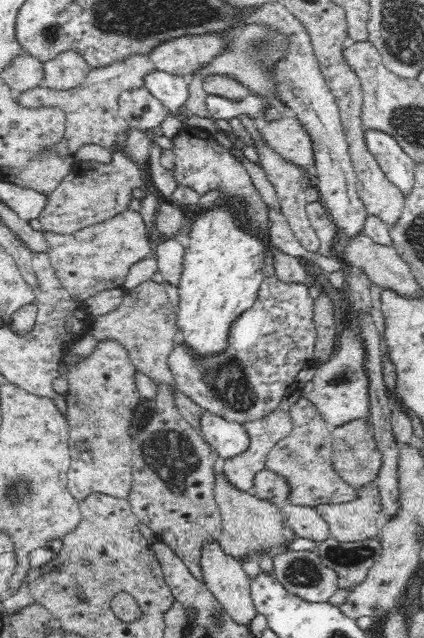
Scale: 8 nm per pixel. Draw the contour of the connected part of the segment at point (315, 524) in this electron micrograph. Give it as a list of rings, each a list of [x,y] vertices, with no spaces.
[[[288,504],[281,513],[285,525],[298,537],[318,542],[332,537],[329,524],[316,507]]]

